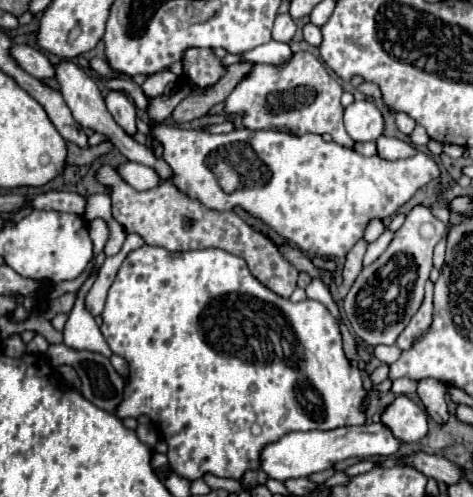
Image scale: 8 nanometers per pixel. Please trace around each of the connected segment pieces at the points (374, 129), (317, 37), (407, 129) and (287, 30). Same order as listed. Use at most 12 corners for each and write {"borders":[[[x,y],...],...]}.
{"borders":[[[368,99],[344,109],[354,141],[376,141],[384,131],[382,113]],[[306,23],[302,33],[310,45],[320,45],[322,33],[316,25]],[[396,113],[398,129],[410,135],[416,127],[412,117]],[[278,15],[272,39],[290,43],[296,25],[290,15]]]}

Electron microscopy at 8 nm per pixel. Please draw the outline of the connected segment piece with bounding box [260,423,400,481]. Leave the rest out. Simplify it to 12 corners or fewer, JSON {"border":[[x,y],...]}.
{"border":[[382,423],[288,433],[266,445],[262,471],[308,477],[348,457],[394,455]]}

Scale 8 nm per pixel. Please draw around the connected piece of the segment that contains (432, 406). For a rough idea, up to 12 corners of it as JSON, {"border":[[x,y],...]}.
{"border":[[420,379],[418,397],[438,423],[448,419],[446,385]]}

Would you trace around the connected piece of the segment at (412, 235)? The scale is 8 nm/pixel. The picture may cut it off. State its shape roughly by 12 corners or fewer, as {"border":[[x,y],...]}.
{"border":[[416,205],[342,301],[366,345],[394,345],[447,224]]}

